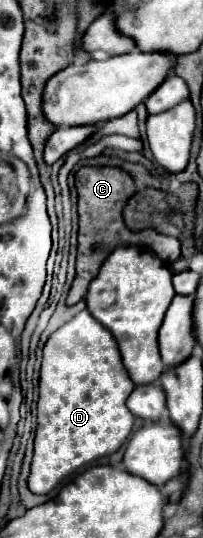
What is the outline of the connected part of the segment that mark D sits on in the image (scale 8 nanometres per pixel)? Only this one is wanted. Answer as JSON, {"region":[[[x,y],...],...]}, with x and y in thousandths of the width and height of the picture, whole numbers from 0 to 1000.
{"region":[[[404,576],[305,610],[286,610],[217,643],[217,669],[197,688],[197,732],[187,732],[187,796],[177,796],[177,825],[158,874],[138,888],[138,907],[167,918],[256,914],[305,892],[414,870],[424,862],[562,844],[660,792],[660,773],[621,758],[621,740],[660,725],[660,710],[640,706],[581,639],[542,613],[522,613],[493,599],[473,599],[433,576]]]}

